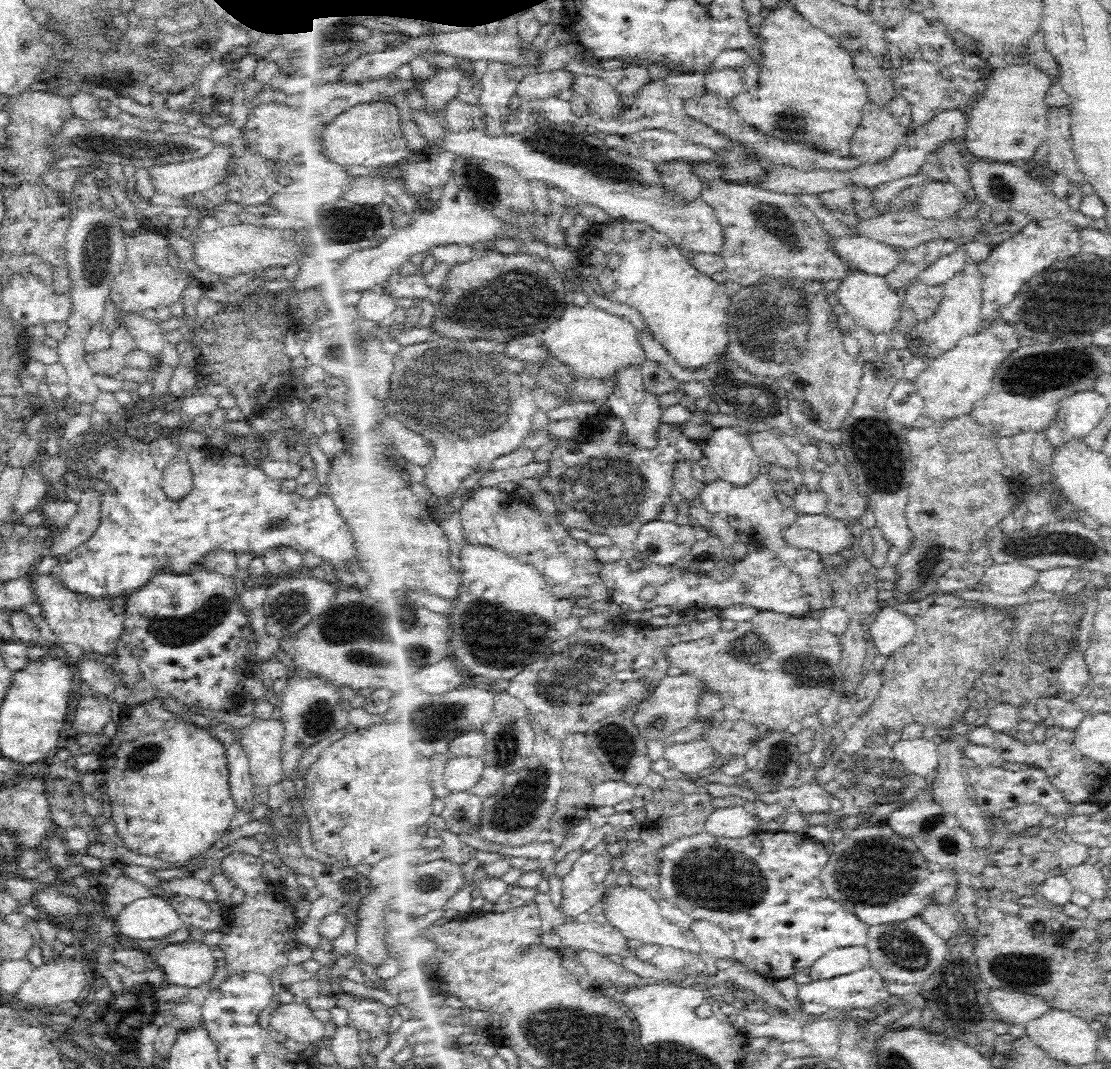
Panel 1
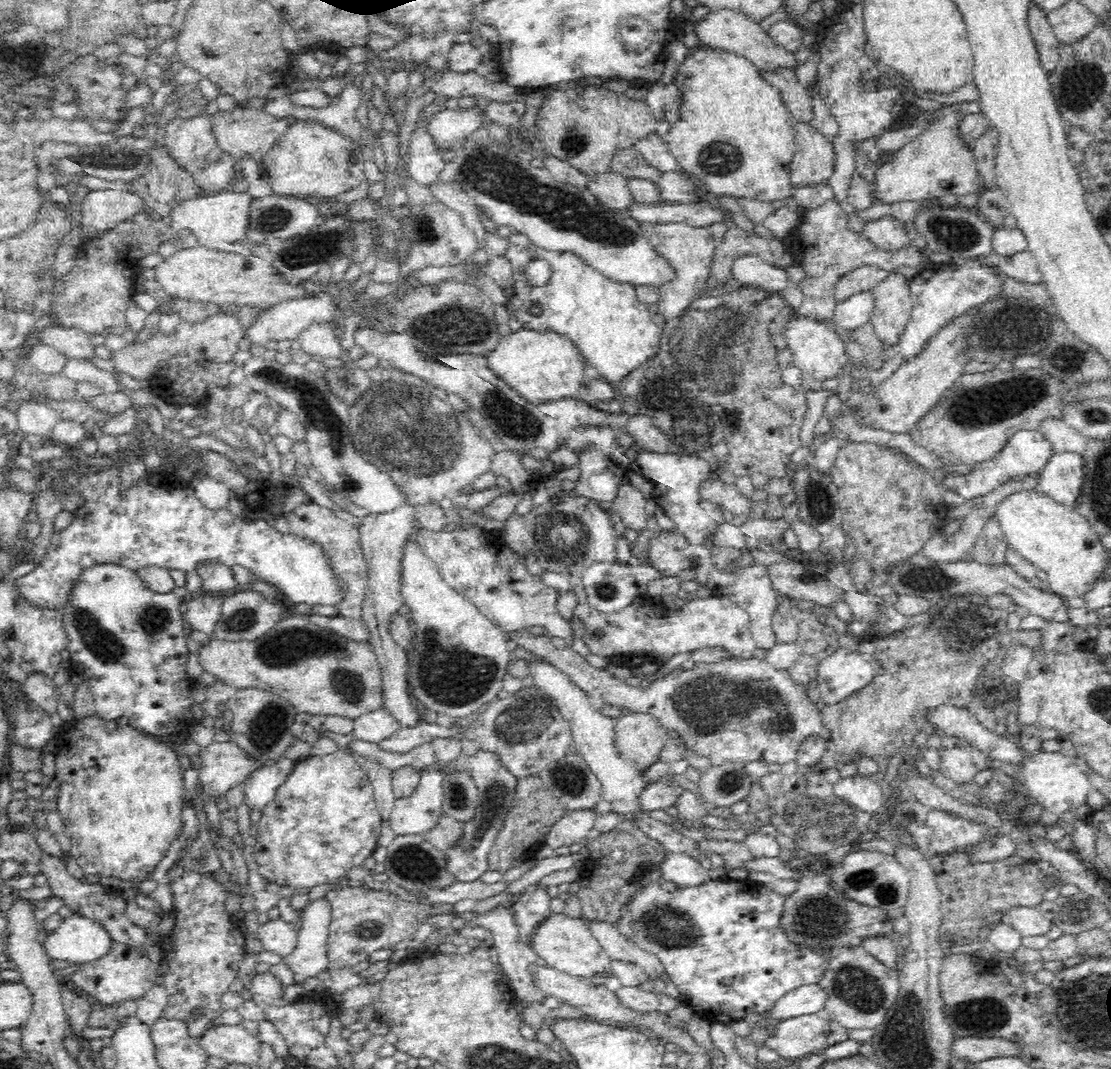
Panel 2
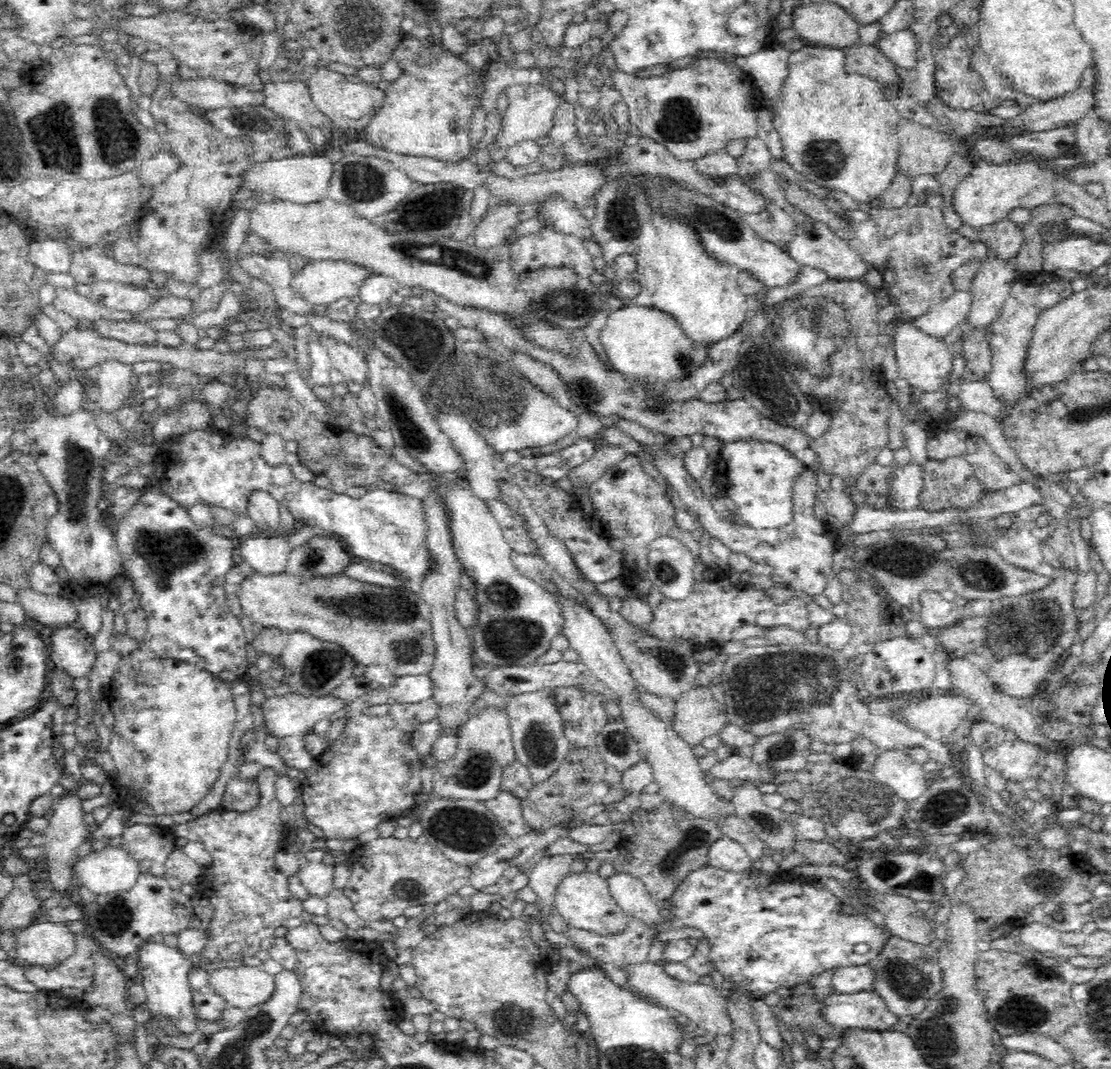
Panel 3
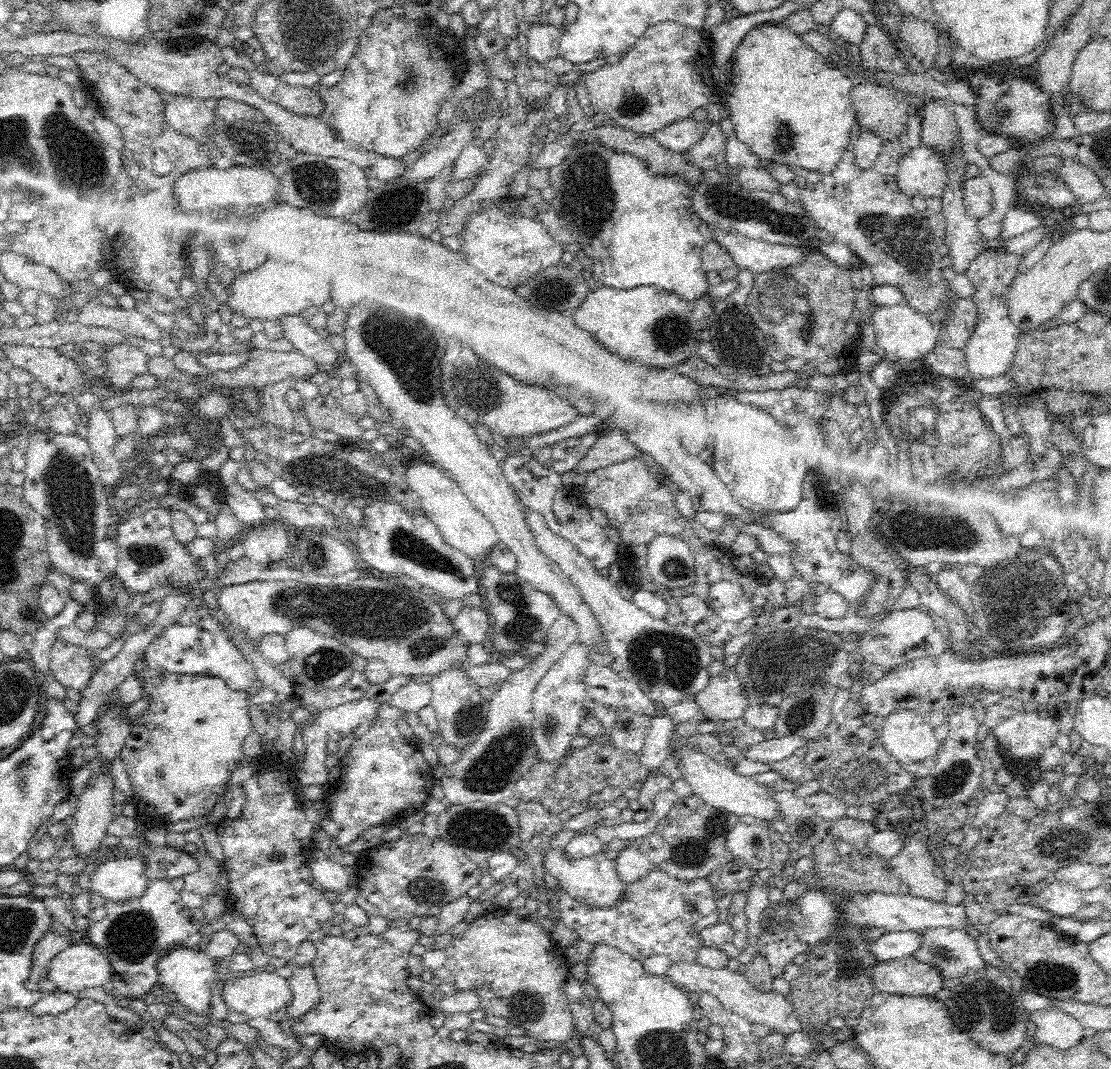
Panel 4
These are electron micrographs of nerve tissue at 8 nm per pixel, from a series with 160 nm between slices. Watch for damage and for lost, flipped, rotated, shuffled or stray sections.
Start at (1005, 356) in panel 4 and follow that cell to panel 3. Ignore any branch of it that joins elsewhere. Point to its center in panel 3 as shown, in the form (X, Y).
(1009, 338)

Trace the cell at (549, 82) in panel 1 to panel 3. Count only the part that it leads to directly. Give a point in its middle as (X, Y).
(531, 109)

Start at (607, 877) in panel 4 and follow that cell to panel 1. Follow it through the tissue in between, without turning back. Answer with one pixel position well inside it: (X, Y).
(637, 916)

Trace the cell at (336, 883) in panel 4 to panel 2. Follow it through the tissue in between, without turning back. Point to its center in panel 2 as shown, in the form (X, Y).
(277, 936)

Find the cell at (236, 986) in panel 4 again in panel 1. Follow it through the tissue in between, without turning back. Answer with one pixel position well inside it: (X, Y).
(295, 1020)

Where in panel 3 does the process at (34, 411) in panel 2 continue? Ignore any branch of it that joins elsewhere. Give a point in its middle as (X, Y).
(115, 382)

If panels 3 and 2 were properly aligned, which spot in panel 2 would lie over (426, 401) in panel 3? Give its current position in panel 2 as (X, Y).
(358, 440)

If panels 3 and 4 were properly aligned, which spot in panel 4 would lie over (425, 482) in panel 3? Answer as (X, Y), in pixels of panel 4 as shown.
(418, 487)

